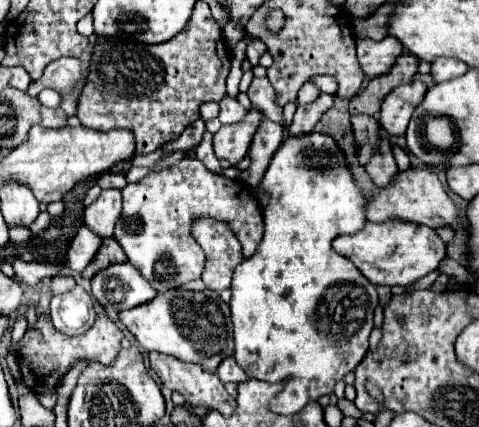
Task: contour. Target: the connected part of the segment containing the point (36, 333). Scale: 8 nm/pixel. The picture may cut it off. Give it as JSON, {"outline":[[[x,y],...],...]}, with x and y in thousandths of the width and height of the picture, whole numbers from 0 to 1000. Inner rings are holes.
{"outline":[[[207,733],[194,766],[161,789],[127,785],[123,775],[115,775],[102,738],[81,738],[77,756],[61,766],[48,794],[40,799],[40,817],[35,817],[48,897],[69,920],[106,920],[119,902],[132,897],[132,883],[161,845],[203,845],[228,855],[253,817],[253,794],[257,794],[257,775],[219,733]]]}

